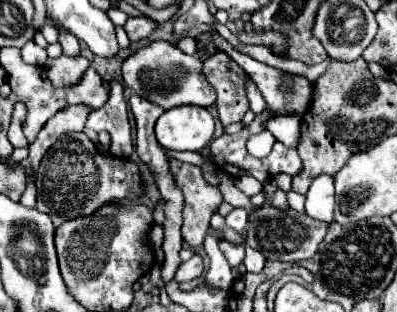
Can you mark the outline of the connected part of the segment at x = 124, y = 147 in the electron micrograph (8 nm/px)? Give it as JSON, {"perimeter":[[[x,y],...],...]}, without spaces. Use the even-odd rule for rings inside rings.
{"perimeter":[[[111,80],[111,98],[99,110],[93,110],[87,118],[87,128],[101,132],[107,130],[111,134],[111,154],[129,158],[133,154],[131,140],[131,124],[127,116],[127,104],[123,100],[123,86],[119,80]]]}

